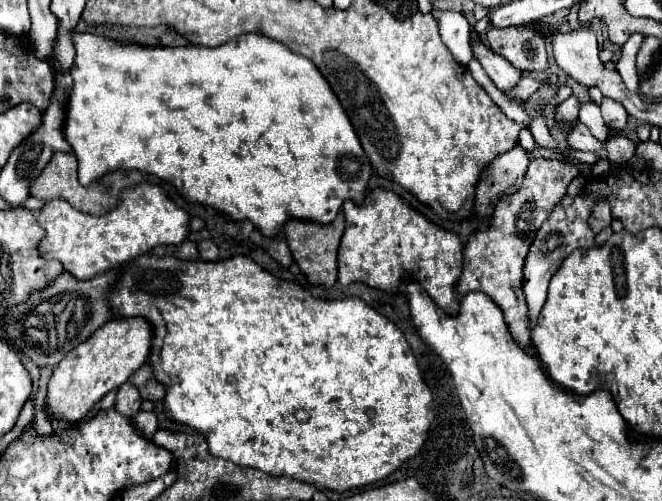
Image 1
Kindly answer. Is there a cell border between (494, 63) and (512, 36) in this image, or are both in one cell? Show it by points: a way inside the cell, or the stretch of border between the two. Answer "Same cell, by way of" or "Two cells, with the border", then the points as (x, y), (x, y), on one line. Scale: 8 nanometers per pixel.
Two cells, with the border (485, 42), (496, 54), (500, 54), (500, 56), (507, 58), (508, 62), (511, 62), (513, 65), (516, 65), (516, 68), (519, 68), (524, 74)

